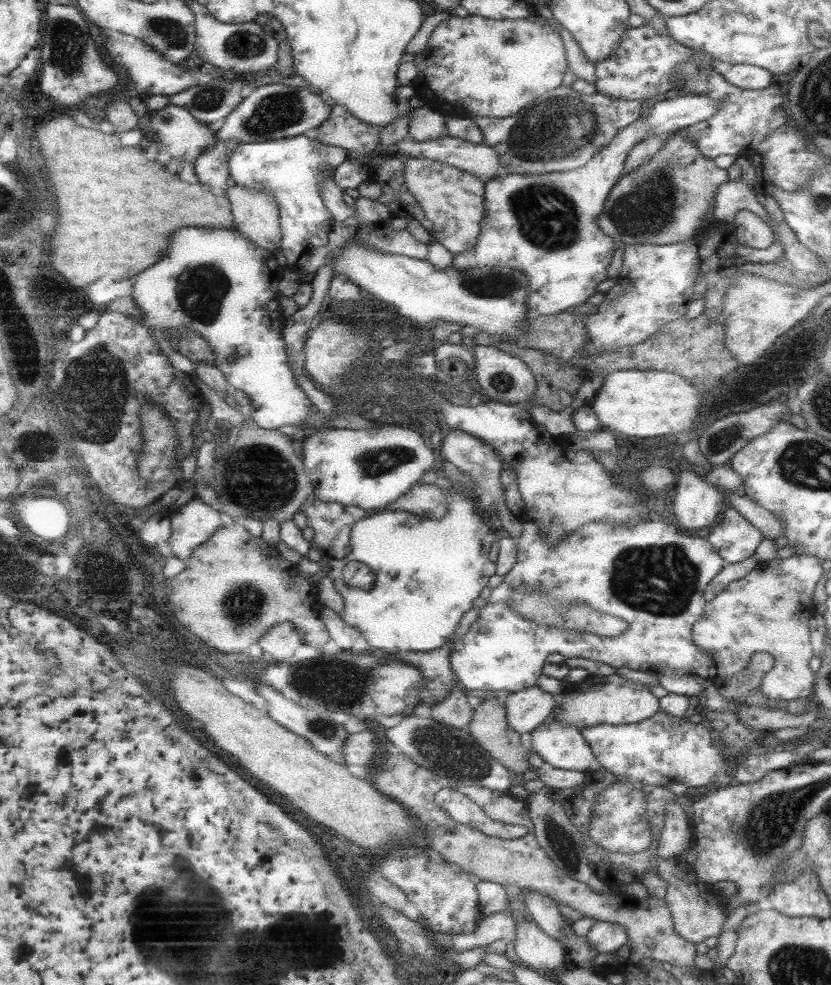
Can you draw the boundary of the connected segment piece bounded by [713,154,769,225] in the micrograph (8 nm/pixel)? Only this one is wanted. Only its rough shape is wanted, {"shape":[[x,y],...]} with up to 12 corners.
{"shape":[[736,154],[737,182],[716,187],[714,219],[731,223],[748,210],[769,225],[756,199],[757,176],[748,155]]}

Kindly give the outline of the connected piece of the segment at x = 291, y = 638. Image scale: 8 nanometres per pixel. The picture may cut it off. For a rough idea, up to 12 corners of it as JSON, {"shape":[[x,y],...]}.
{"shape":[[291,623],[267,629],[257,644],[266,658],[292,656],[301,639]]}

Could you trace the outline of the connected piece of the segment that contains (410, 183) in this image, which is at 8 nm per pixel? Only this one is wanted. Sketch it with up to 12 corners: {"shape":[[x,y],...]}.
{"shape":[[404,159],[405,188],[449,257],[471,251],[482,179]]}

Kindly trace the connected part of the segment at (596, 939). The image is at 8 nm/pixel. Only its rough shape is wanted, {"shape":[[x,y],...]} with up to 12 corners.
{"shape":[[595,921],[584,936],[596,954],[625,947],[621,925]]}

